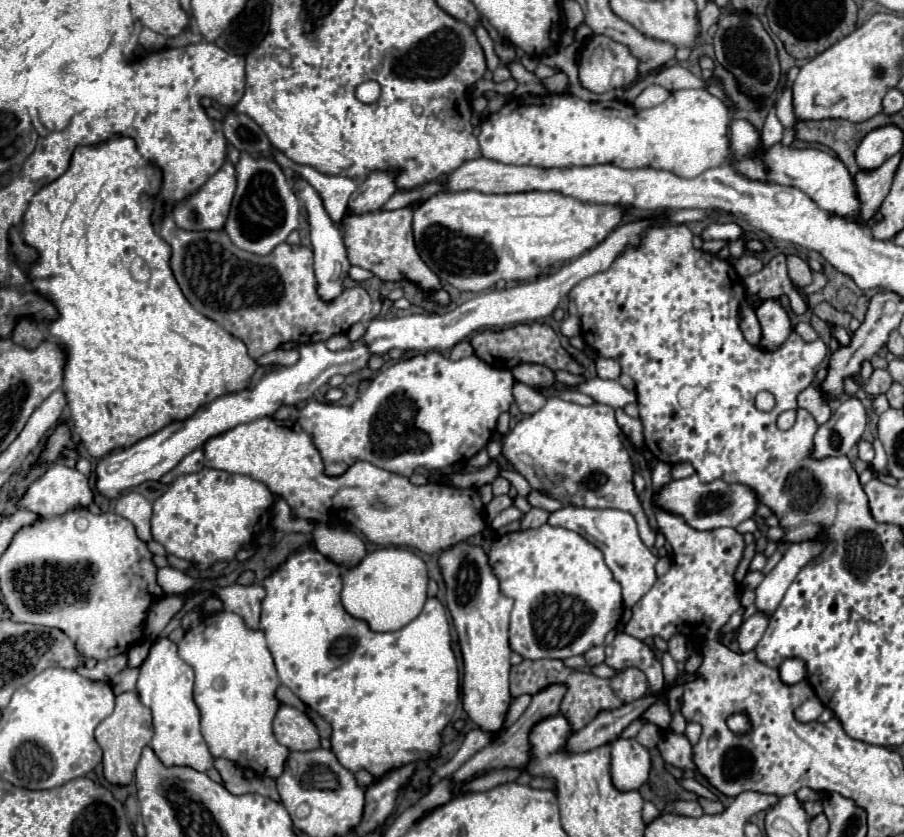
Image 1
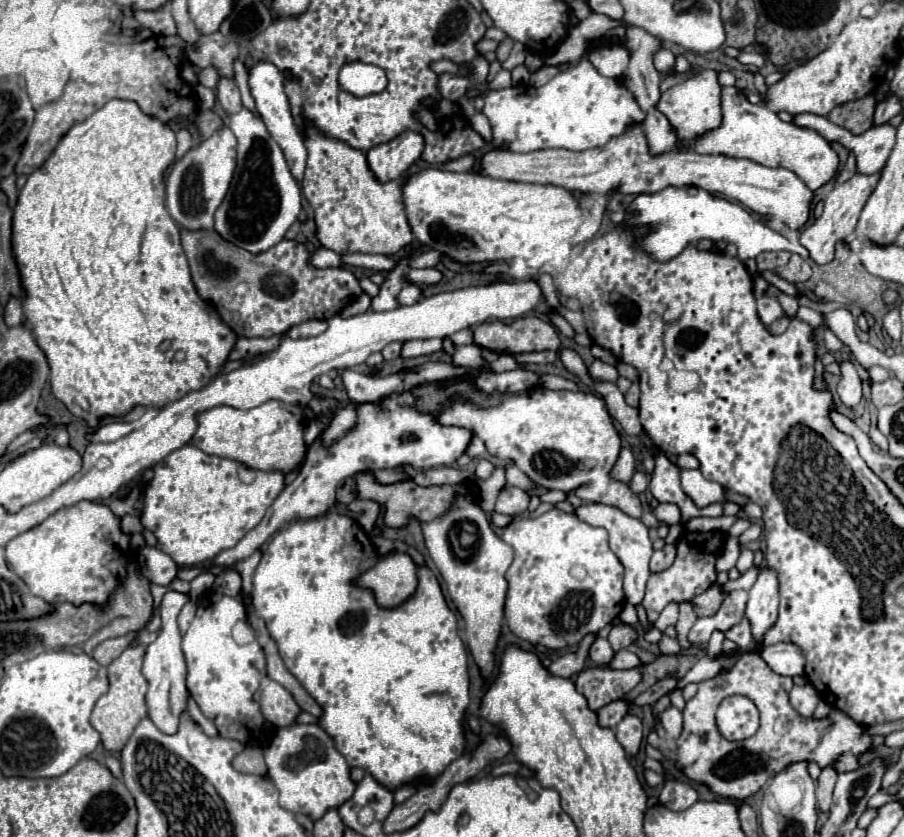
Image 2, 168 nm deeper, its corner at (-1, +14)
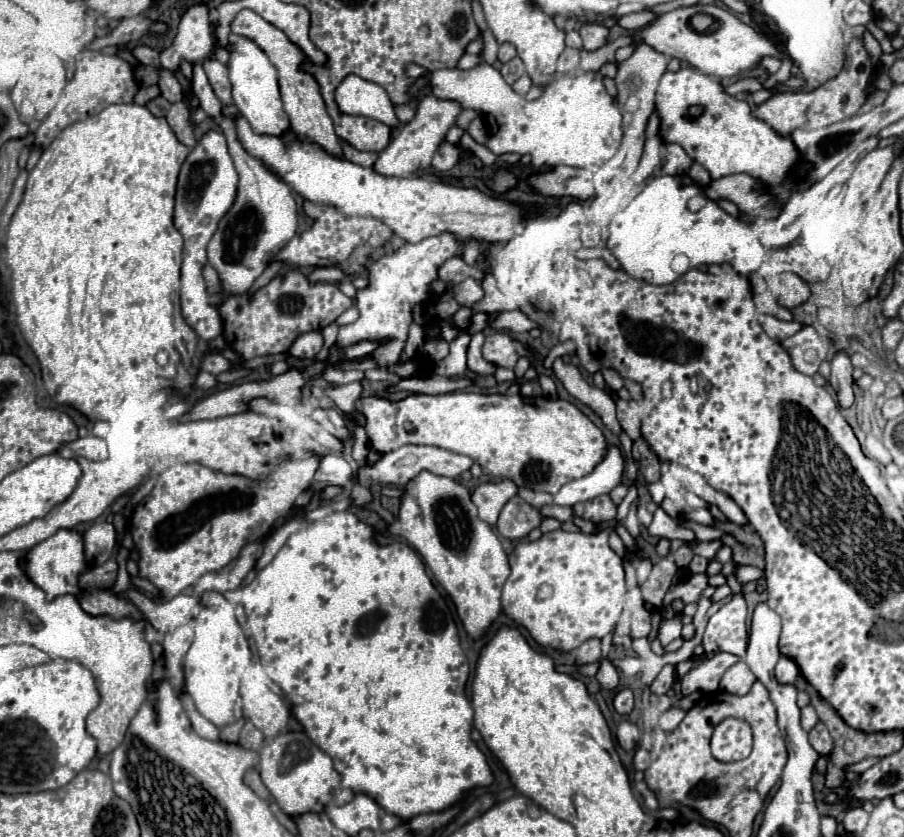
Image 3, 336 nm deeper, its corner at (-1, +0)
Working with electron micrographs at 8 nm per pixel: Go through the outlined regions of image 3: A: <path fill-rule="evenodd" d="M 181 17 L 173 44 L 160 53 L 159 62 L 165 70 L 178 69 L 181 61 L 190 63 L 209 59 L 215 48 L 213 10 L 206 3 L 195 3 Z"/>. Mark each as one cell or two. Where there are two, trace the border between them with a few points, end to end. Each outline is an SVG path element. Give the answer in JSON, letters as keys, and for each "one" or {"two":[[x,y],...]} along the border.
{"A":"one"}

